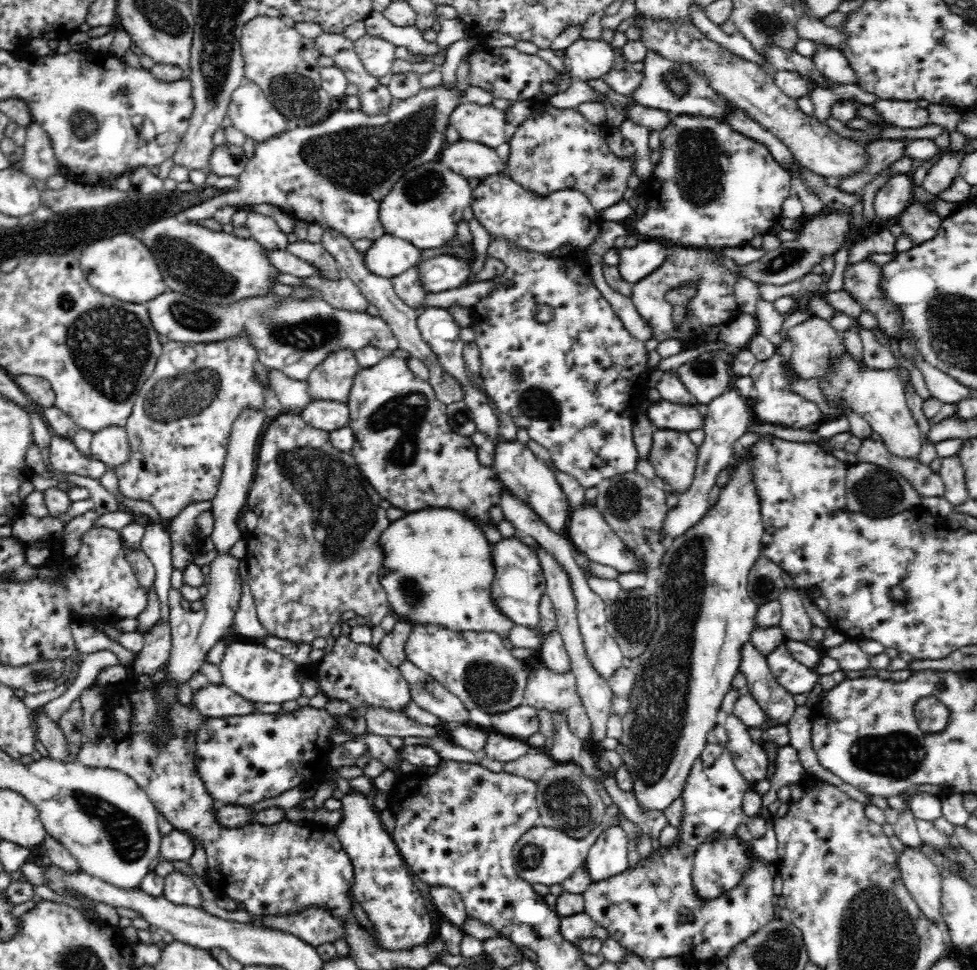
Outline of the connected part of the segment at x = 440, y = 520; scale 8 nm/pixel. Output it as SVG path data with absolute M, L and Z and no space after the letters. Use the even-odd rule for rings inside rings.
M426 508L418 511L410 511L406 514L406 518L394 522L386 532L382 532L380 536L380 544L382 545L382 552L384 561L381 569L380 583L386 592L388 603L390 604L390 612L398 620L408 622L413 625L428 625L449 629L455 632L494 632L501 638L502 643L506 648L513 649L510 633L516 624L508 617L495 603L493 596L493 585L496 579L494 551L492 551L492 543L488 541L486 532L476 523L475 519L469 517L466 513L458 512L449 508Z

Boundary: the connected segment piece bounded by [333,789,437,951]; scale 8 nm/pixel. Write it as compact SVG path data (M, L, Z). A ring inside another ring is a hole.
M352 789L351 794L344 796L341 802L341 820L333 831L351 860L354 869L351 890L368 916L371 929L366 929L367 933L382 950L401 951L428 943L436 936L437 931L432 927L432 920L424 907L420 891L410 879L404 857L382 824L379 812L374 806L370 806L367 796L359 790Z

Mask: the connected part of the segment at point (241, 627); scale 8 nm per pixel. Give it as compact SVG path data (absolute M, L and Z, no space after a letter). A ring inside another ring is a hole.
M242 582L241 588L241 600L238 611L234 614L233 634L242 635L245 640L259 641L268 636L268 633L258 619L249 583Z

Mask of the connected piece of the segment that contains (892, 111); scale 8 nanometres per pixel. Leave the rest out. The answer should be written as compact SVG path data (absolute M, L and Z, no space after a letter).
M878 97L870 106L886 125L893 128L917 129L930 124L928 110L919 108L916 101Z

